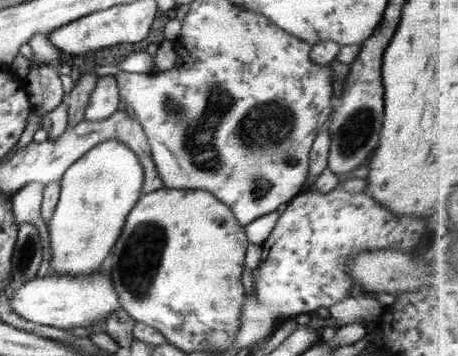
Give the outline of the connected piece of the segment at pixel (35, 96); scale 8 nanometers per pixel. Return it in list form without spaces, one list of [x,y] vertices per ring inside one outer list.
[[[53,65],[31,68],[25,78],[25,91],[29,96],[32,109],[39,115],[55,109],[66,100],[59,70]]]

